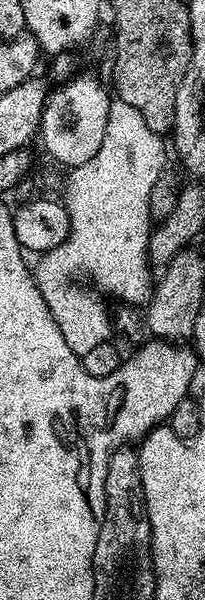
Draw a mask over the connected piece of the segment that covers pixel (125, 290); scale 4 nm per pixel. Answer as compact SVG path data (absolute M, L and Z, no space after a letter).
M115 98L110 104L108 109L108 129L102 132L102 138L104 142L100 145L100 150L92 157L92 161L84 161L84 165L73 168L69 172L70 175L66 179L66 199L64 198L64 206L68 217L70 218L70 233L63 243L56 245L56 249L51 251L41 252L40 258L42 259L33 268L32 274L36 282L38 282L38 288L40 293L44 297L44 301L48 305L48 309L52 313L52 317L56 321L56 325L60 325L60 334L64 337L64 342L68 344L68 349L72 349L72 353L76 353L78 356L82 356L84 353L88 353L96 345L107 342L111 338L110 331L112 332L112 315L111 312L106 312L106 307L93 295L90 291L85 291L82 287L74 287L74 278L77 275L83 275L86 279L91 279L100 290L106 295L111 295L114 299L119 299L119 304L122 305L137 305L136 303L145 304L149 300L152 294L152 275L150 279L150 271L152 271L151 264L147 258L147 247L149 245L149 237L152 230L152 218L149 211L149 197L151 196L152 189L156 186L156 181L167 170L166 167L166 151L168 155L168 147L164 142L163 136L157 135L148 129L147 123L140 115L140 111L134 108L134 106L128 105L127 102L122 101L119 98Z

